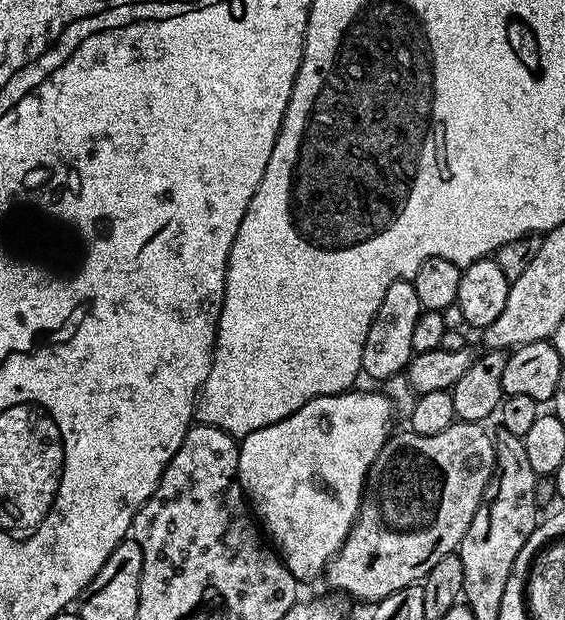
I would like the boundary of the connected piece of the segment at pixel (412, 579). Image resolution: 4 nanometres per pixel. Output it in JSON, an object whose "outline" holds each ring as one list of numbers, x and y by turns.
{"outline":[[456,420,455,424,445,427,445,431,437,431,437,435,426,437,425,435,404,431,404,433,396,432,388,437,383,445,383,450,377,455,377,459,371,464,370,471,367,472,367,486,363,494,363,502,359,505,359,515,355,526,351,528,345,543,339,548,338,553,332,557,325,570,325,578,327,577,328,583,335,588,332,590,336,594,348,595,347,593,352,593,359,601,378,603,405,587,422,582,423,578,429,575,429,571,433,571,433,566,438,561,445,559,445,555,458,550,465,531,469,531,469,523,473,523,473,515,481,503,483,492,491,481,491,475,495,467,495,442,492,434,490,432,487,434,483,428,482,424,473,421]]}

